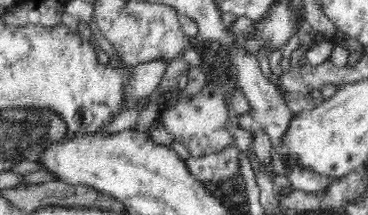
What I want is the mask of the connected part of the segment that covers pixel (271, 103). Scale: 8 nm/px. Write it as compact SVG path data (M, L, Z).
M237 50L237 52L233 52L231 61L233 61L235 67L237 67L237 85L240 87L240 92L242 92L244 98L246 98L249 101L249 105L251 105L253 120L261 125L262 129L269 135L273 145L280 144L284 132L290 125L293 112L287 107L277 87L265 77L263 70L259 68L259 64L252 58L251 54L248 54L246 50Z

